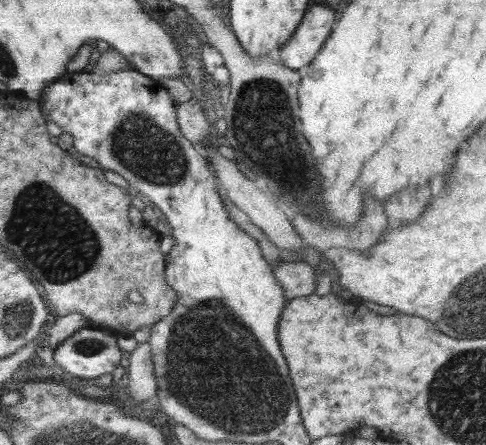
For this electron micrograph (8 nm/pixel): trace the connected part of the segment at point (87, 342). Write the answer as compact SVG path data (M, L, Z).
M87 326L66 338L53 350L57 367L61 367L75 377L99 378L103 374L111 375L119 365L124 365L126 357L117 345L118 336L110 331Z

